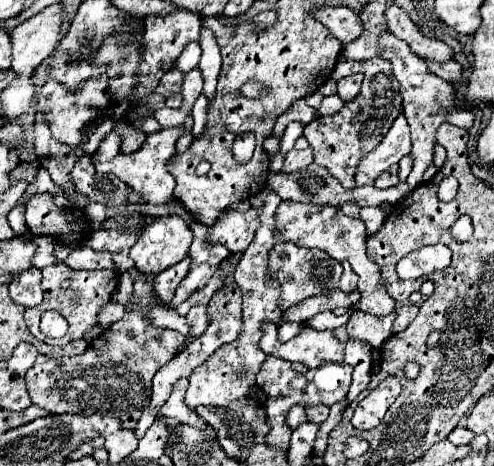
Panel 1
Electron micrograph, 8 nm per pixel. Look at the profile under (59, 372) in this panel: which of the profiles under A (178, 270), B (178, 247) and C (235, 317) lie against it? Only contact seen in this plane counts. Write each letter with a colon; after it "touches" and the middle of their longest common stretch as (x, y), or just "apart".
A: touches (154, 287)
B: touches (148, 272)
C: touches (151, 384)

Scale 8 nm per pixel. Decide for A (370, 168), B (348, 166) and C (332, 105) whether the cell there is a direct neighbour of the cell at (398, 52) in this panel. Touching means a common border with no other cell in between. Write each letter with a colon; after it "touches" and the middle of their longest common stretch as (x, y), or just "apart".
A: touches (409, 136)
B: touches (395, 78)
C: apart

